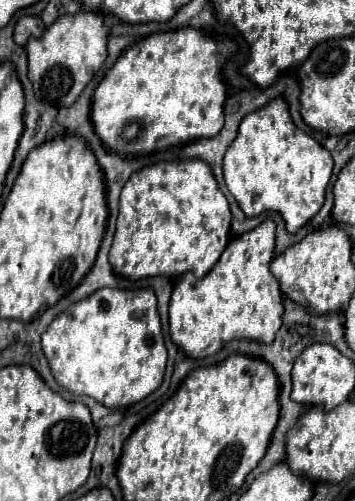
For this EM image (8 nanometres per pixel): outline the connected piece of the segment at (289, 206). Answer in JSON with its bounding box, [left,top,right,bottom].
[222,97,332,235]

